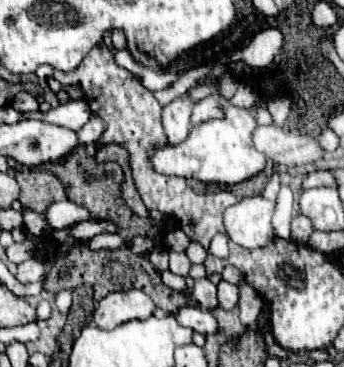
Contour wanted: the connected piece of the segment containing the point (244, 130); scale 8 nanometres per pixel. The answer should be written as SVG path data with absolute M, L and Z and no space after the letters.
M224 106L224 118L214 118L196 124L182 144L156 146L154 154L150 156L150 164L154 166L156 172L168 176L184 176L218 184L238 184L262 172L266 166L266 156L262 156L252 146L254 128L256 120L248 110Z

